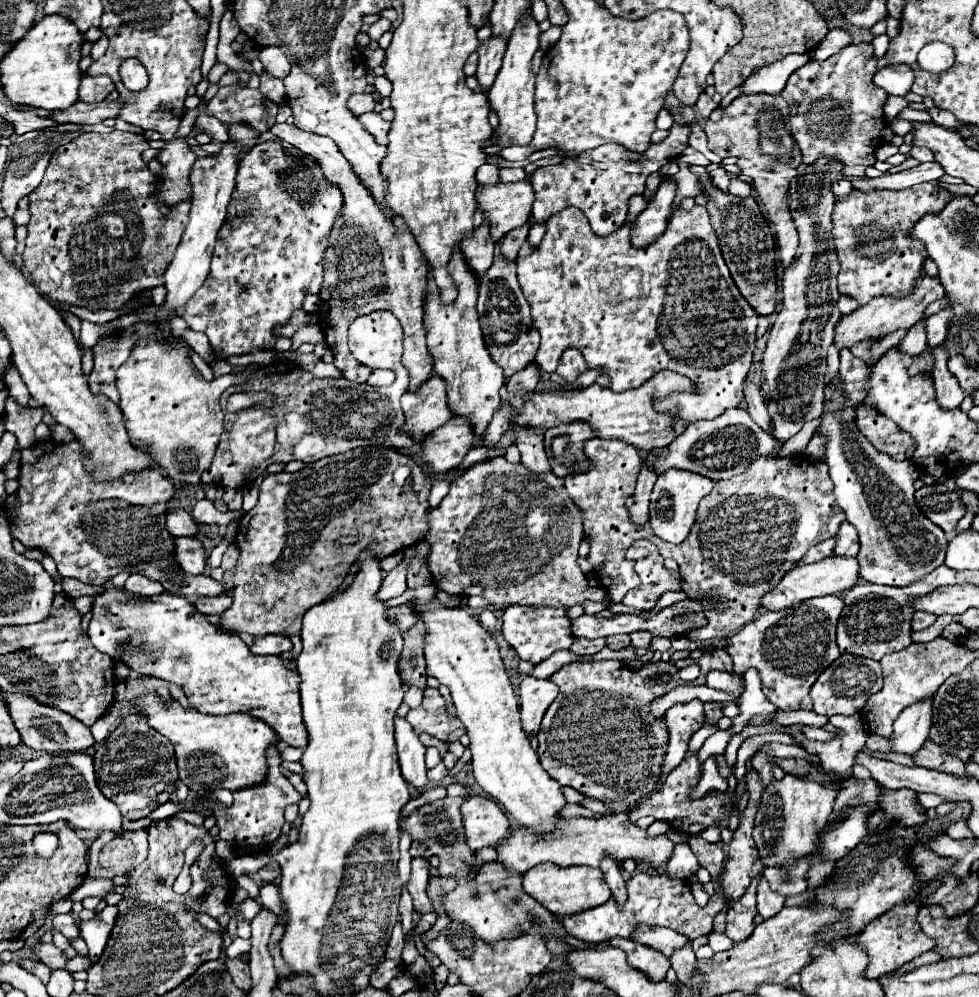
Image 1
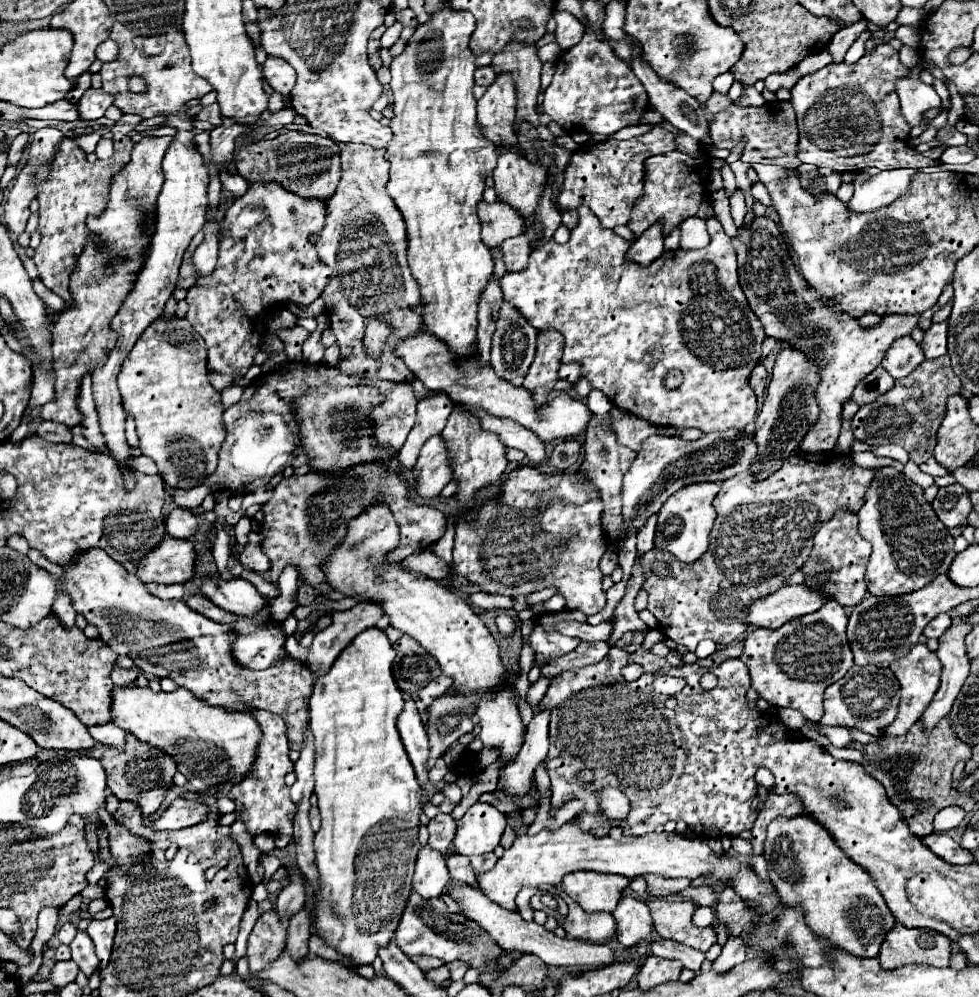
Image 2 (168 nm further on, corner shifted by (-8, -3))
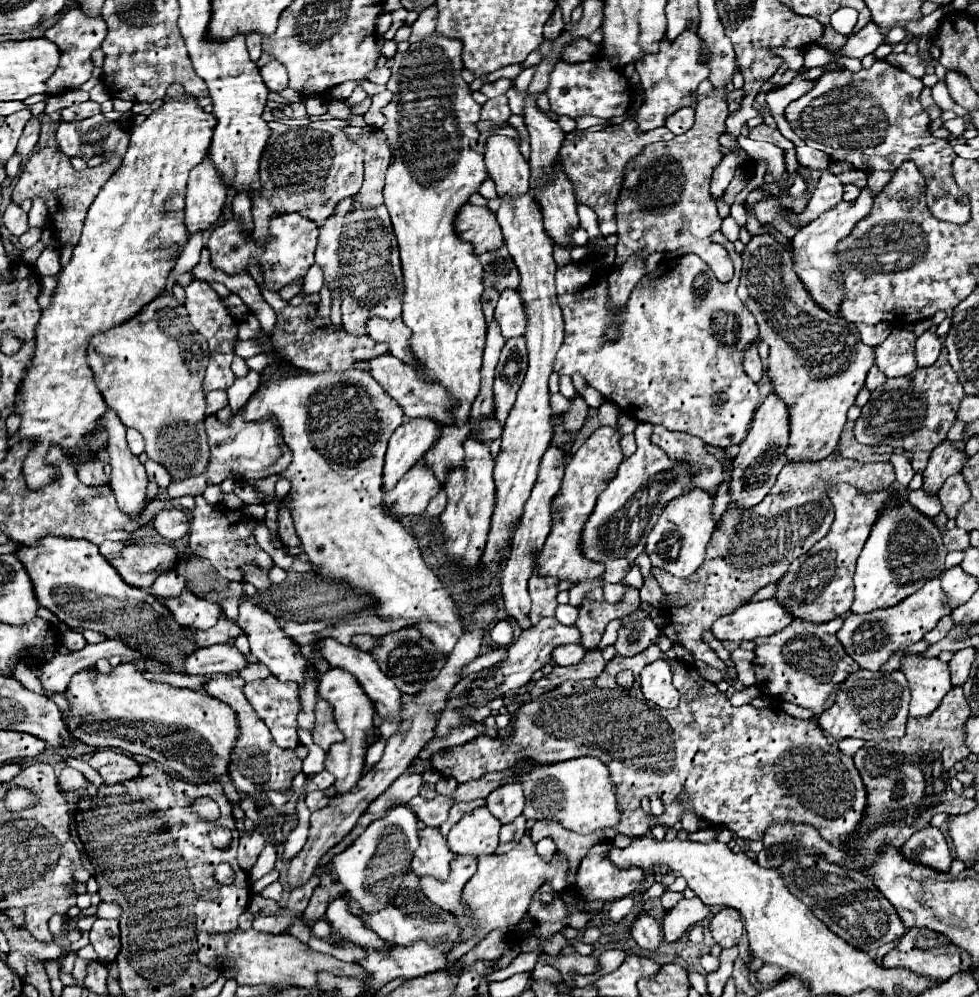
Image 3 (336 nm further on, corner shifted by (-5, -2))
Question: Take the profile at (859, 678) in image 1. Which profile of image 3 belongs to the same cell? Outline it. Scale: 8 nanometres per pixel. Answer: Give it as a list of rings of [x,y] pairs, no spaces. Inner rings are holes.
[[[855,670],[837,692],[831,708],[819,716],[823,732],[835,740],[841,738],[863,738],[863,740],[889,740],[905,734],[909,706],[909,688],[905,676],[897,672],[869,672]]]

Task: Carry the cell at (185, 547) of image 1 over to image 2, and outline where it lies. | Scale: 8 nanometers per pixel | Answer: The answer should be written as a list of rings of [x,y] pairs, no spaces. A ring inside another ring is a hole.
[[[164,537],[158,547],[136,563],[142,583],[186,583],[194,573],[194,547],[190,541]]]

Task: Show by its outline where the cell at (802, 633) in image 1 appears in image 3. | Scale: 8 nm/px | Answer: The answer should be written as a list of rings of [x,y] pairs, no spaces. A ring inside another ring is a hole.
[[[833,618],[833,622],[821,622],[819,626],[811,626],[811,622],[791,622],[777,634],[767,638],[755,638],[755,686],[761,694],[793,702],[811,710],[813,714],[821,714],[825,708],[825,700],[833,692],[833,688],[843,682],[851,672],[859,670],[859,666],[849,658],[843,650],[843,644],[837,640],[837,630],[843,626],[843,618]]]

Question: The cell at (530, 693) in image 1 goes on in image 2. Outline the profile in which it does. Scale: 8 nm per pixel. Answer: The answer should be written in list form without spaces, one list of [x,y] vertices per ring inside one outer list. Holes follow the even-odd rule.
[[[548,711],[534,713],[520,753],[516,755],[512,765],[508,765],[500,773],[496,785],[498,791],[510,797],[524,797],[530,791],[534,783],[534,771],[548,755],[548,721],[550,721]]]

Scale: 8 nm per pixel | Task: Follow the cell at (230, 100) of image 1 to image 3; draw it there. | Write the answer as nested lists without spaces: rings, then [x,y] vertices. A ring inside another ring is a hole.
[[[211,154],[189,174],[187,200],[185,200],[185,226],[193,234],[197,230],[207,230],[217,222],[227,196],[227,186],[219,182],[219,174],[211,166]]]

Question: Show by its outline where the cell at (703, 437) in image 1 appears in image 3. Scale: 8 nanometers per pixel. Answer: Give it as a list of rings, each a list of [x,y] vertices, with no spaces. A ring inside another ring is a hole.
[[[637,424],[637,452],[621,462],[615,478],[599,494],[597,506],[583,530],[583,554],[605,564],[605,582],[623,580],[629,564],[645,550],[647,536],[667,502],[681,496],[687,492],[687,486],[691,486],[691,474],[687,474],[687,466],[683,466],[683,462],[671,462],[671,458],[667,458],[667,454],[663,454],[663,450],[651,442],[651,432],[651,424]]]

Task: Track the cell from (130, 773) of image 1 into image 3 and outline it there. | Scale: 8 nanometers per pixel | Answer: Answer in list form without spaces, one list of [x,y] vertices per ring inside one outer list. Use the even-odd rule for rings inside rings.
[[[115,750],[95,752],[89,760],[89,766],[103,776],[105,784],[119,784],[141,776],[141,764],[129,758],[127,754]]]

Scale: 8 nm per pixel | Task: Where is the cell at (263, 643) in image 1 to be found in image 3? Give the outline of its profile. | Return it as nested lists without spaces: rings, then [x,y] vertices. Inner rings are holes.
[[[235,644],[197,648],[185,662],[187,674],[231,674],[249,666],[247,656]]]

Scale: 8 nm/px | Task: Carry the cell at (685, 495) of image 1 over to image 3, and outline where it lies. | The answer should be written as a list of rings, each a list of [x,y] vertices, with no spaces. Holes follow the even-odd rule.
[[[687,490],[679,498],[671,500],[647,538],[645,552],[649,554],[651,564],[679,578],[691,576],[705,560],[705,546],[715,528],[713,508],[715,500],[711,498],[711,494],[703,494],[703,490]]]

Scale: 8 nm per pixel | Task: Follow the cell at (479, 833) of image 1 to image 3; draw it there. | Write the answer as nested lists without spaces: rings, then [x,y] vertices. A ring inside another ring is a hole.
[[[483,806],[465,814],[449,832],[447,844],[455,854],[493,854],[499,844],[501,822]]]

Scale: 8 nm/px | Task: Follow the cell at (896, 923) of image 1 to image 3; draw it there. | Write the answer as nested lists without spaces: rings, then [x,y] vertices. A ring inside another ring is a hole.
[[[911,928],[905,932],[905,936],[897,942],[897,946],[883,956],[883,966],[893,968],[893,966],[905,966],[911,968],[917,974],[931,976],[937,980],[949,980],[953,974],[961,970],[961,956],[959,948],[943,934],[937,934],[927,928]]]

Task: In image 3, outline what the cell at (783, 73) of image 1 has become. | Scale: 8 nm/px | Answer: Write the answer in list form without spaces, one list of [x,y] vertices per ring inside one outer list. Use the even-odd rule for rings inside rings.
[[[869,22],[863,30],[859,30],[857,34],[851,34],[851,38],[847,40],[847,46],[843,46],[843,50],[839,50],[839,54],[833,54],[833,56],[835,58],[841,58],[841,56],[863,58],[871,54],[883,42],[885,42],[885,36],[881,34],[881,30],[873,22]]]

